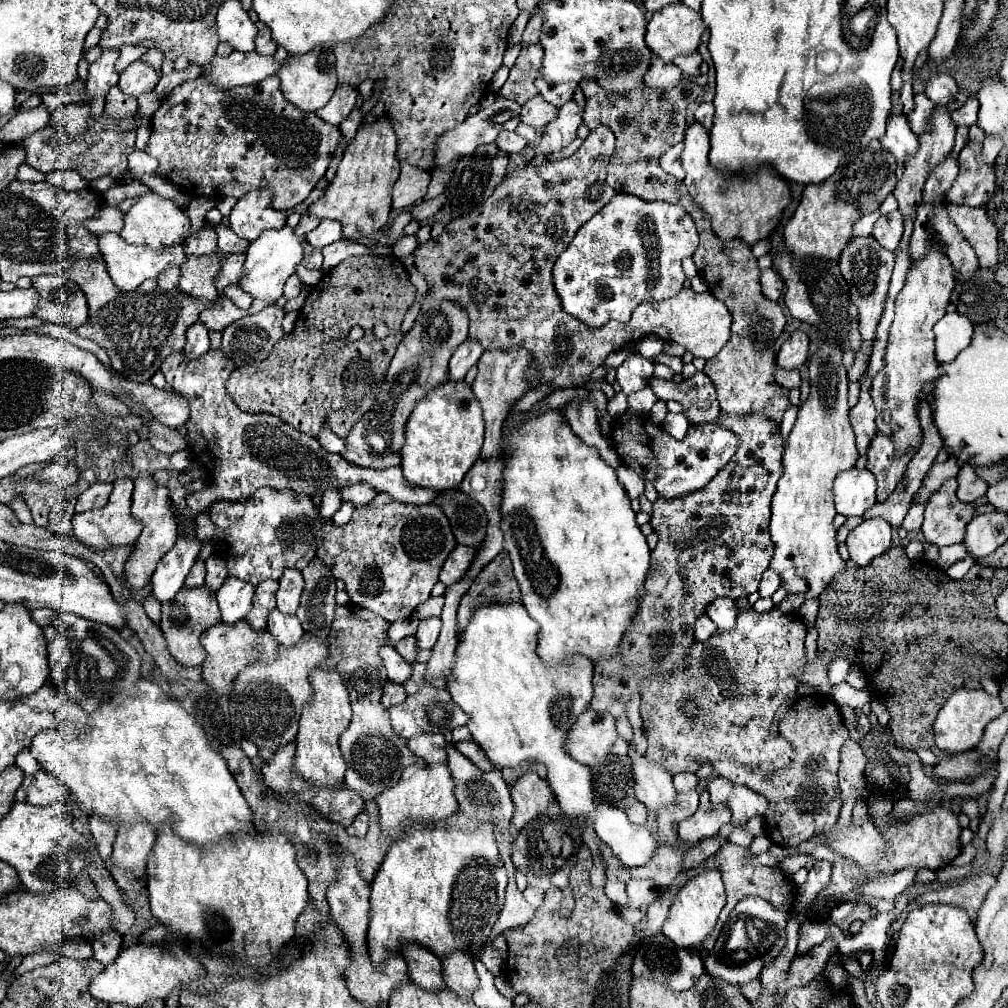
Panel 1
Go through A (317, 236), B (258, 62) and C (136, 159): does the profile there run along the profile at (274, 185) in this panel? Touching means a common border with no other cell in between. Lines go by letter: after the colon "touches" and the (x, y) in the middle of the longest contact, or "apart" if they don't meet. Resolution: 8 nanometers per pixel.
A: apart
B: touches (237, 85)
C: touches (155, 158)

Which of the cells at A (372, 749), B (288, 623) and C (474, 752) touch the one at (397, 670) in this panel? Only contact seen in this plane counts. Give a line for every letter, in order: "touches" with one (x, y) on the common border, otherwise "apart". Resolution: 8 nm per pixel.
A: touches (382, 660)
B: apart
C: apart

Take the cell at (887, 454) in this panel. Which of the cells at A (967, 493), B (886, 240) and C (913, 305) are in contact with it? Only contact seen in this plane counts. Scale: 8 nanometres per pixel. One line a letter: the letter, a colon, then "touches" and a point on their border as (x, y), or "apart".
A: apart
B: apart
C: touches (894, 444)

